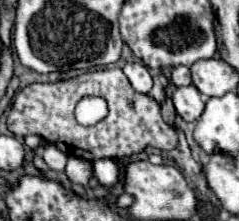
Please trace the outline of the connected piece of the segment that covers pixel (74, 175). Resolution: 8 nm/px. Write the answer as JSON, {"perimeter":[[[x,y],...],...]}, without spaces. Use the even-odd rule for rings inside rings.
{"perimeter":[[[69,157],[69,163],[65,167],[65,175],[69,177],[71,183],[75,185],[85,185],[91,177],[91,171],[89,171],[89,165],[87,161],[83,159],[77,159],[77,157]]]}

